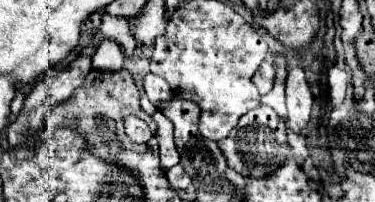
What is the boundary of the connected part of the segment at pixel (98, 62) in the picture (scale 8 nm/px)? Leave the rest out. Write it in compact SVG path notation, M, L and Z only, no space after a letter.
M101 41L93 53L93 69L111 69L115 65L115 43Z

